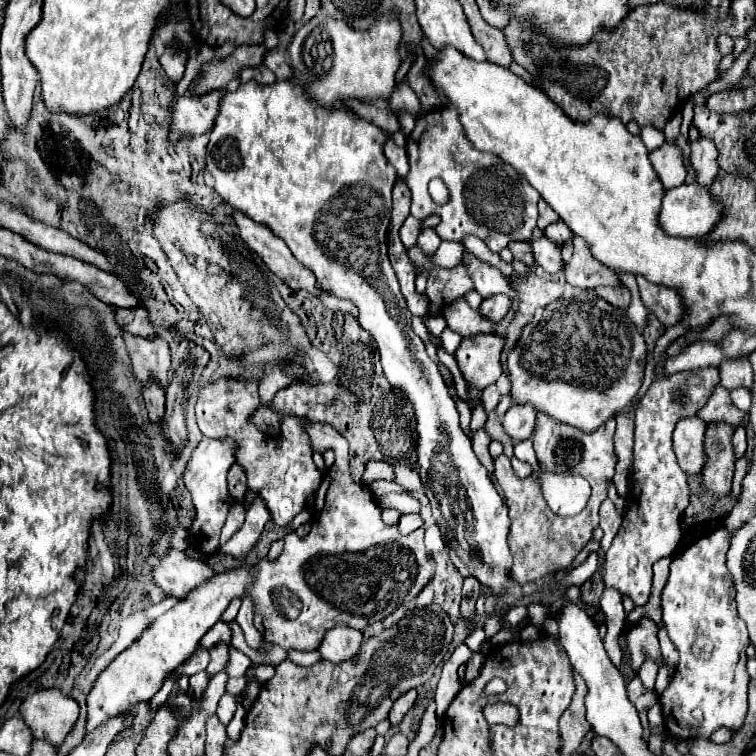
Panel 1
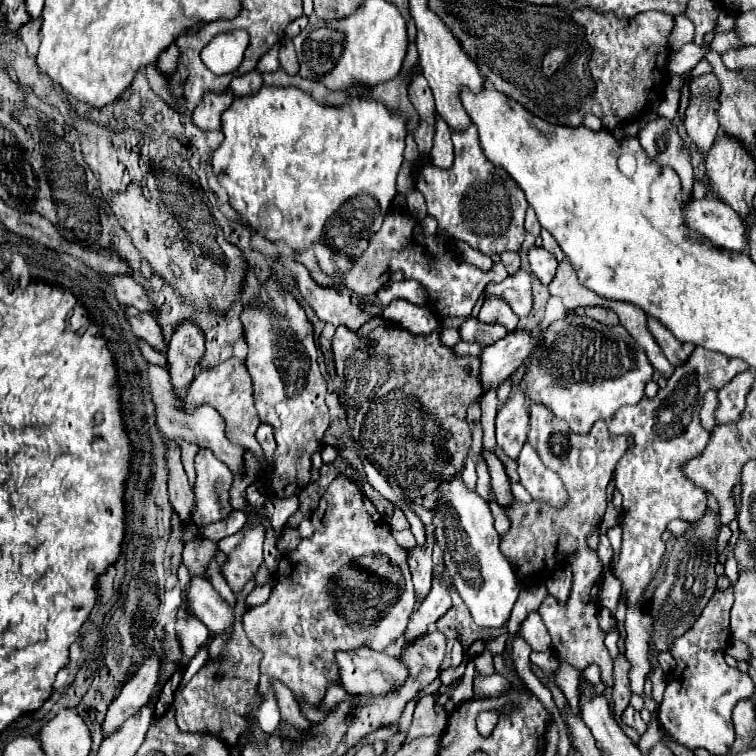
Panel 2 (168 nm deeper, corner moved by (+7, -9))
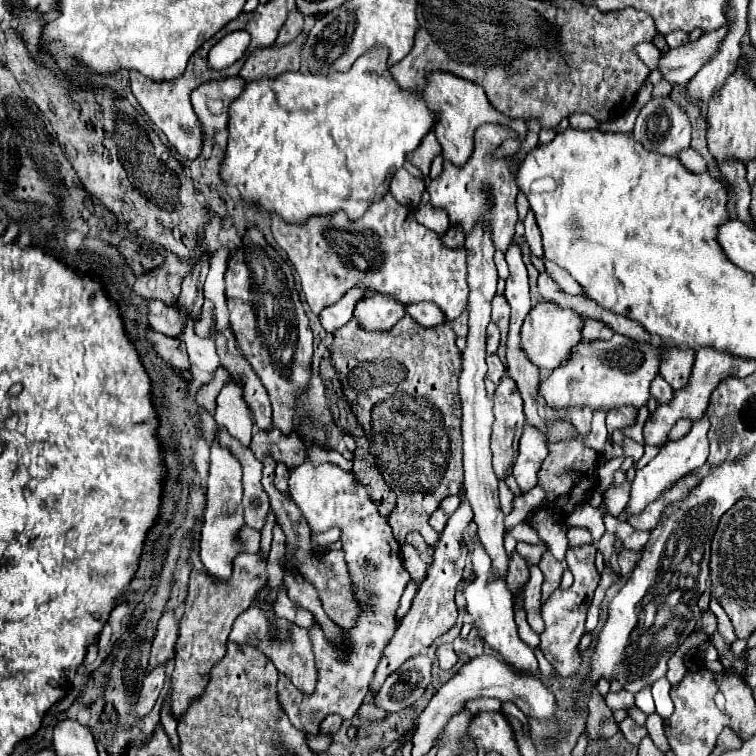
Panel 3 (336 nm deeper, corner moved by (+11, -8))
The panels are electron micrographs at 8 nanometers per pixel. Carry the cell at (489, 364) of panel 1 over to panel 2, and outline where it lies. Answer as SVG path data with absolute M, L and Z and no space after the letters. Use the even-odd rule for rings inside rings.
M514 330L498 342L484 346L480 352L480 384L488 392L502 384L520 364L526 360L538 340L532 340L530 332Z

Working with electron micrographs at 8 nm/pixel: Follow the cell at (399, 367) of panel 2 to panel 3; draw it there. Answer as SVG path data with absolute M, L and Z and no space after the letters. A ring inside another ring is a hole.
M410 315L402 317L402 321L390 329L390 331L366 331L358 325L356 319L350 319L342 329L338 329L334 333L334 343L332 343L332 361L334 367L338 371L338 375L342 377L342 387L344 387L344 395L350 401L352 411L356 413L360 425L368 425L368 435L370 435L370 453L374 455L378 467L382 469L384 481L390 485L390 489L396 493L398 501L394 511L390 513L390 527L392 533L396 537L398 543L404 543L404 537L410 531L422 531L428 525L430 515L434 513L434 509L438 509L440 501L448 495L456 495L462 487L462 433L460 433L460 401L458 401L458 375L460 375L460 351L456 347L456 333L450 329L450 325L442 323L438 327L422 327L418 325Z

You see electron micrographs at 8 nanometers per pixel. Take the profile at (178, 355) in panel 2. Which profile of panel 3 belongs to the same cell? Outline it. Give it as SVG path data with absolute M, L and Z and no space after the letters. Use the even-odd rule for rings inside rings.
M204 253L204 255L200 255L200 261L196 261L192 271L182 281L182 293L180 293L178 305L182 305L184 313L190 315L192 319L198 317L202 303L204 303L202 285L204 285L204 279L208 275L208 269L210 269L210 257Z

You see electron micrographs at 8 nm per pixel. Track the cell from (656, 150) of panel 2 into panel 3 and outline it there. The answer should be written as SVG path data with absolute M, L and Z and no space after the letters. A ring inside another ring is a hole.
M652 97L638 113L634 139L648 151L676 157L678 151L690 147L690 119L670 97Z

